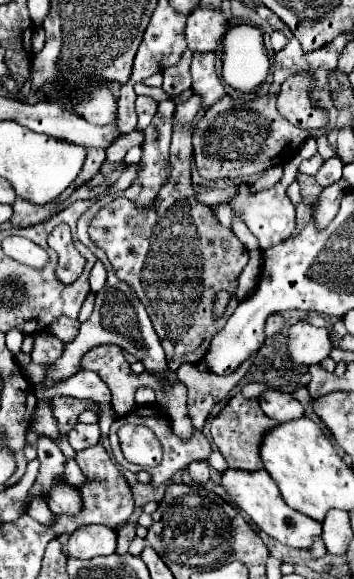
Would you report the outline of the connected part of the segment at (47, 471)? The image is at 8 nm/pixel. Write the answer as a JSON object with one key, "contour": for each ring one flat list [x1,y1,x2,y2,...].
{"contour":[[42,435,38,439,36,449,38,449,38,461,40,461,40,473,26,497,26,503,30,503,34,497,46,501,54,485,66,485,66,481,64,481,66,457,62,455,60,447,50,437]]}

